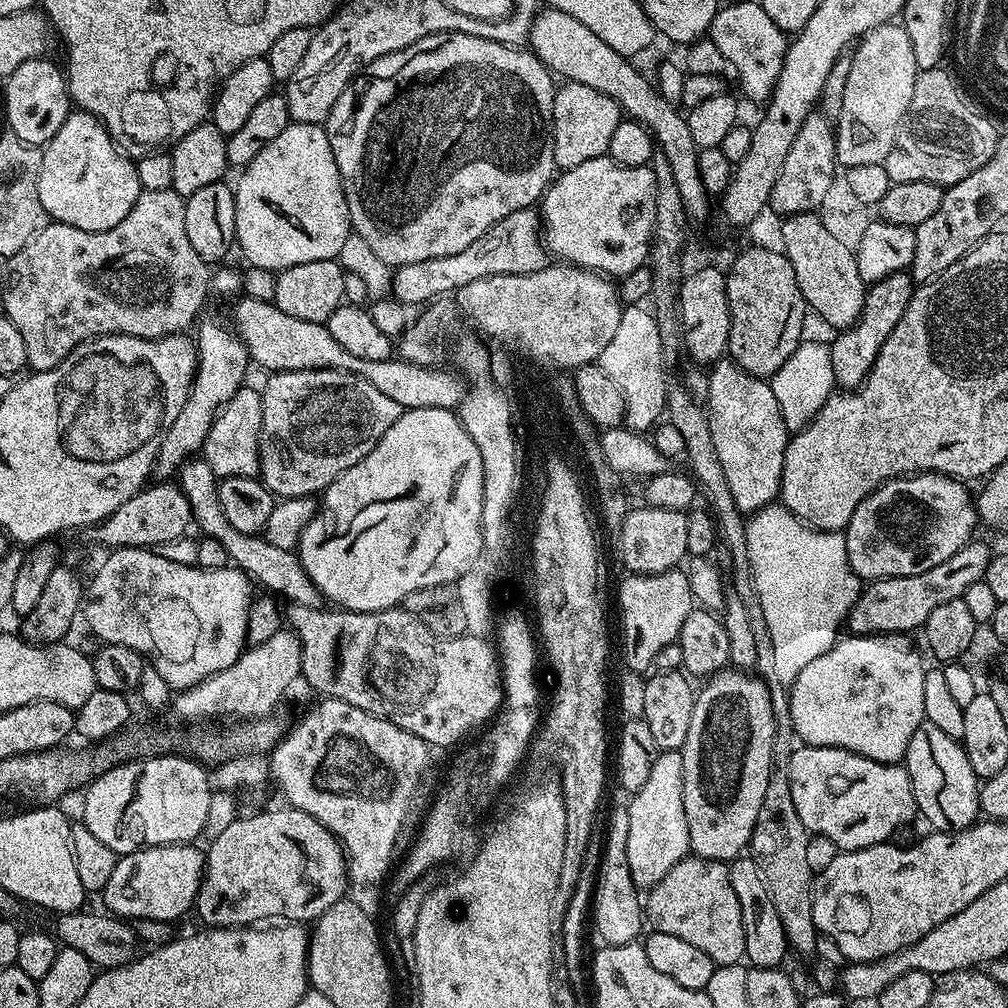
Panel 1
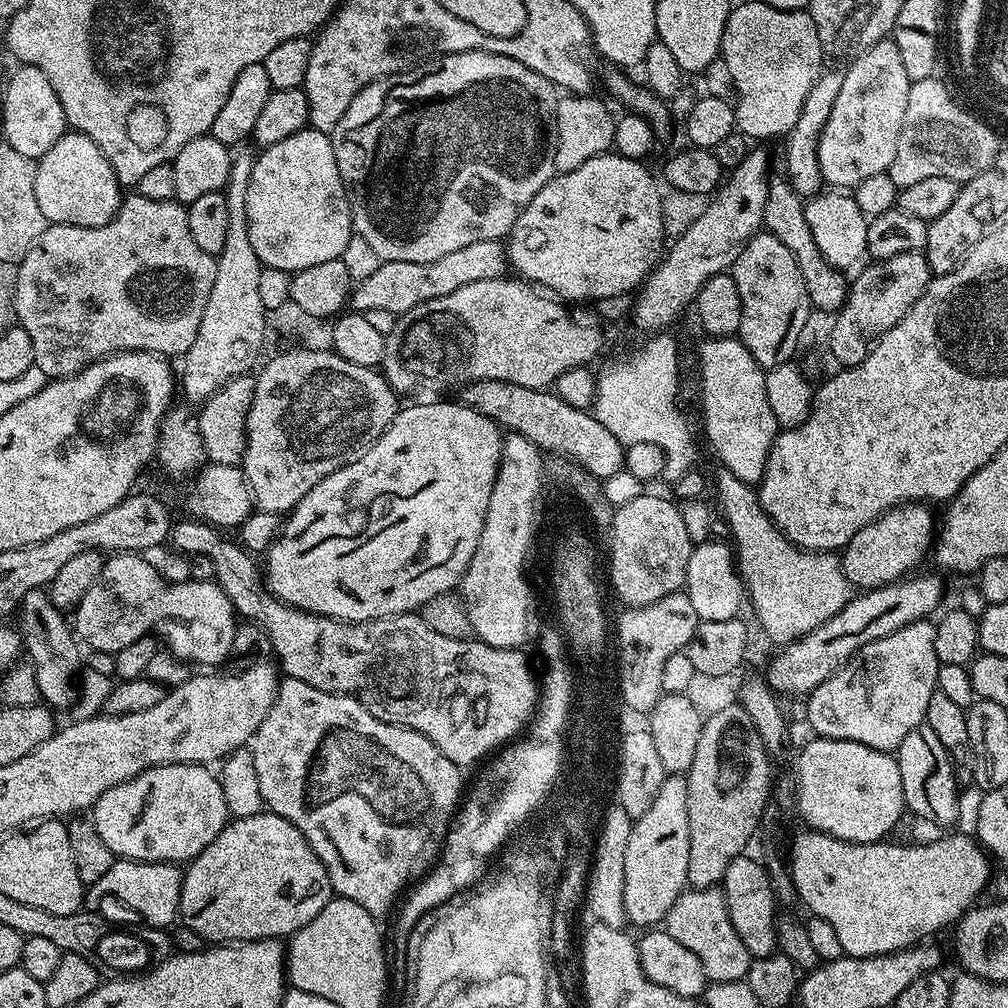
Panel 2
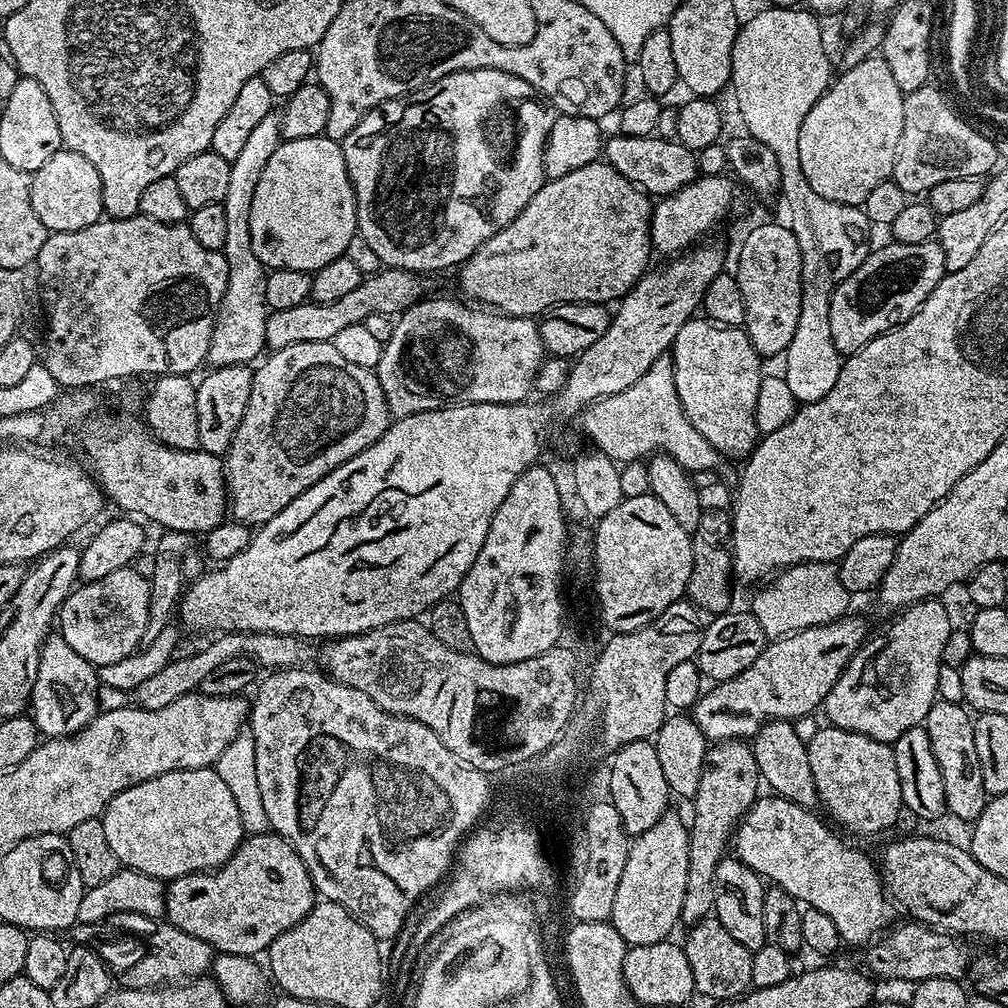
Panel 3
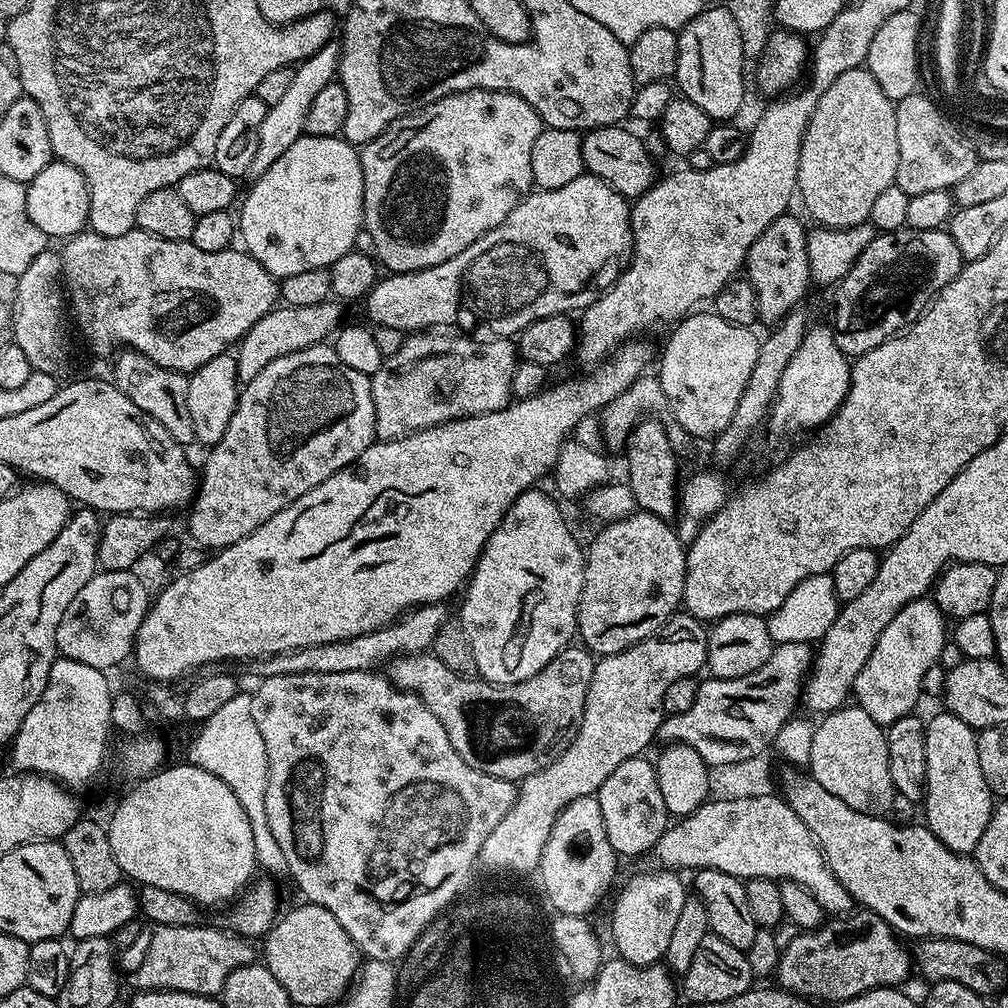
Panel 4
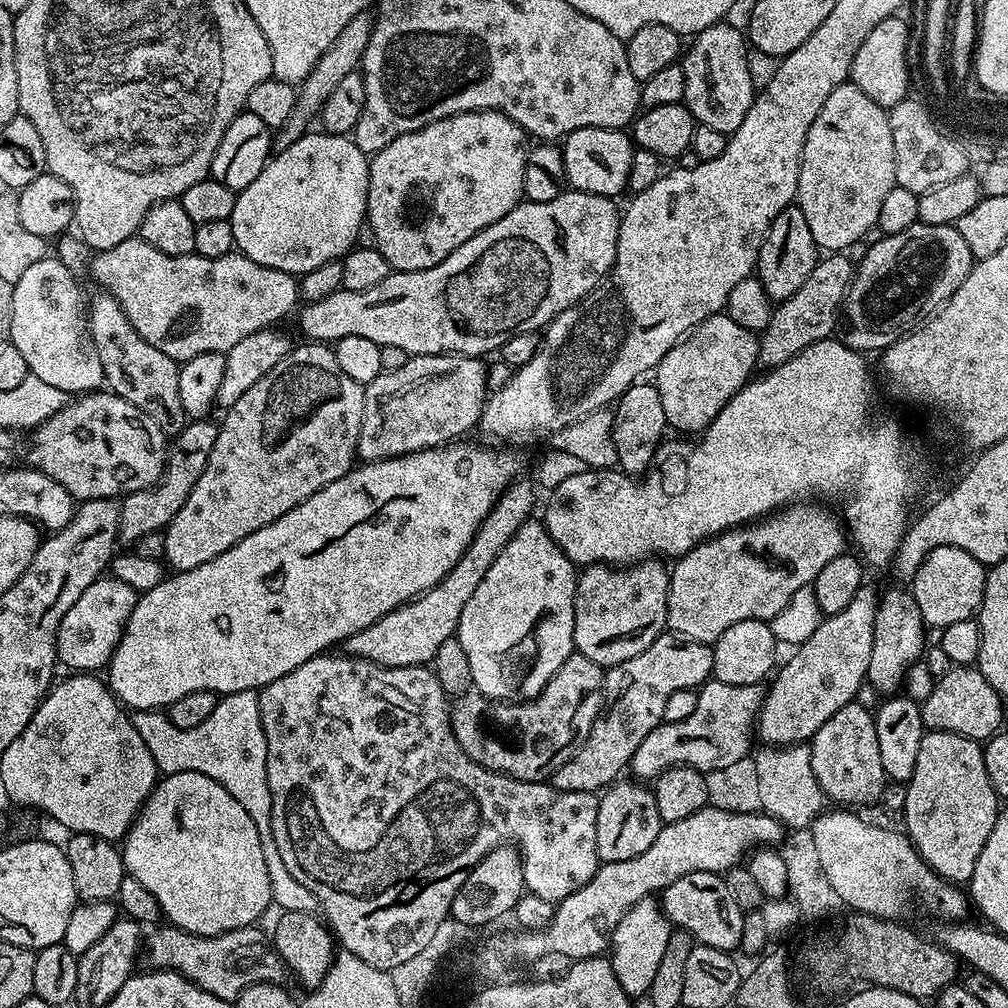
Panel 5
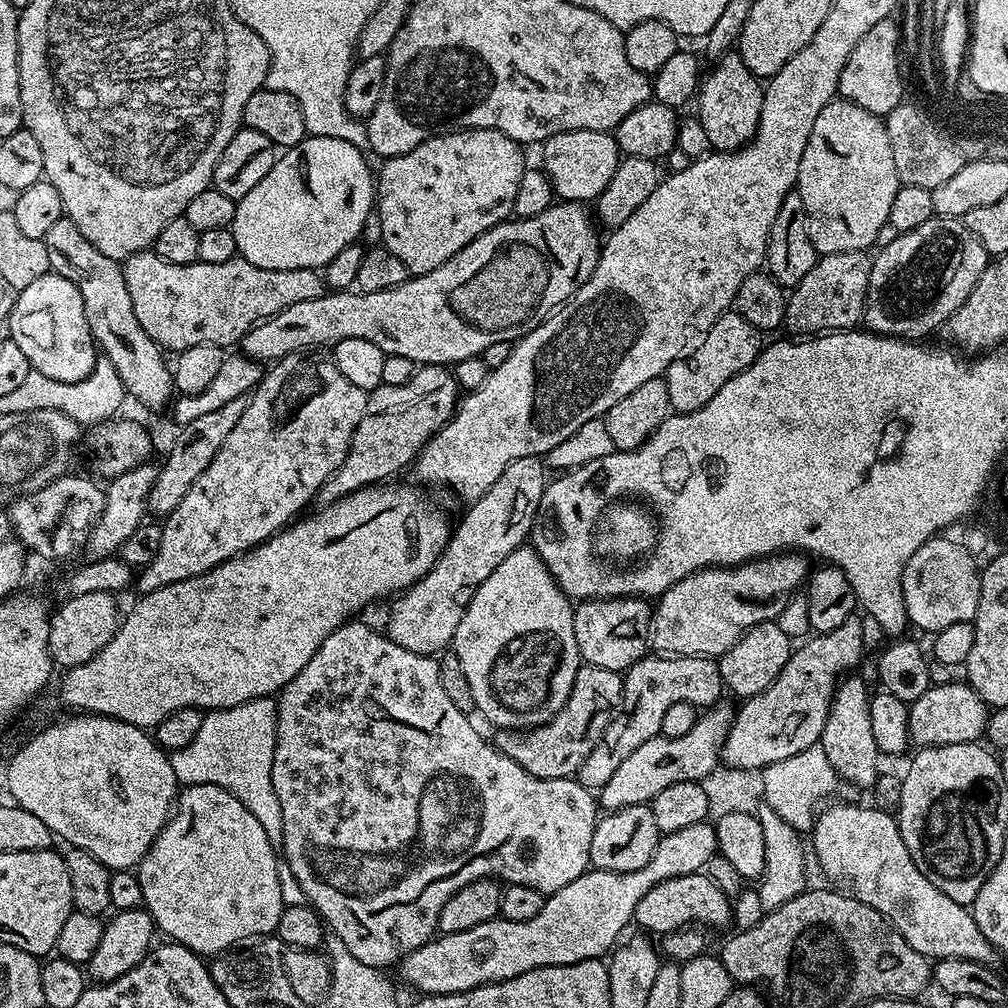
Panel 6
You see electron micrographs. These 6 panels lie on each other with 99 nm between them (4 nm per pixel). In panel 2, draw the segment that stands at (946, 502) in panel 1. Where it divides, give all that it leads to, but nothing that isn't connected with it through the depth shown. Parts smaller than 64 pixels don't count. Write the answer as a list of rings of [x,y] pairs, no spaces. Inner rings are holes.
[[[913,502],[899,504],[889,512],[883,512],[877,520],[872,520],[854,538],[850,538],[847,548],[842,552],[844,573],[849,584],[856,590],[880,588],[883,584],[894,584],[903,580],[909,574],[915,573],[916,568],[924,559],[929,559],[934,548],[934,533],[938,524],[932,521],[932,512],[927,503]]]

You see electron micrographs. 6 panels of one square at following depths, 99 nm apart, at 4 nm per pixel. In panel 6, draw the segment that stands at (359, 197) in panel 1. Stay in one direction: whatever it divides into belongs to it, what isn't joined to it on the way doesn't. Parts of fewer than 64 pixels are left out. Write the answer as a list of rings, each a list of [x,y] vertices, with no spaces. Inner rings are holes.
[[[464,128],[460,132],[447,132],[441,136],[431,136],[429,140],[423,140],[414,150],[410,150],[401,156],[390,156],[383,161],[384,164],[378,168],[378,175],[375,177],[376,199],[374,201],[374,212],[378,217],[378,236],[382,241],[382,246],[390,250],[390,254],[395,254],[401,260],[402,266],[412,276],[421,276],[430,270],[438,270],[442,262],[454,258],[458,250],[462,250],[474,238],[478,238],[486,230],[490,230],[495,224],[502,224],[513,215],[514,194],[518,194],[518,182],[522,182],[522,174],[526,167],[524,161],[525,149],[516,140],[510,139],[506,134],[498,130],[486,130],[485,128]]]

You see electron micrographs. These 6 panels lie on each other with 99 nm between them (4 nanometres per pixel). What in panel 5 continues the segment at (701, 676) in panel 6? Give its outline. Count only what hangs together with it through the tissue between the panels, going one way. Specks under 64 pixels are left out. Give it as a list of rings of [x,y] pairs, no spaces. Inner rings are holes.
[[[665,634],[650,642],[642,654],[618,662],[604,673],[602,696],[606,703],[584,745],[550,778],[553,788],[561,792],[599,793],[632,763],[634,750],[664,719],[662,709],[674,690],[699,689],[712,676],[712,649],[709,645],[675,634]]]

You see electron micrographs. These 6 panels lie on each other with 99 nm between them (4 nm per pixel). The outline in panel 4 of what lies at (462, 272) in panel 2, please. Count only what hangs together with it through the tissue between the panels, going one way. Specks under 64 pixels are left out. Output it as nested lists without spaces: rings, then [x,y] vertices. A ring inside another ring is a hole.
[[[329,298],[318,302],[318,306],[284,304],[270,309],[262,318],[258,318],[258,322],[254,322],[254,326],[250,326],[250,330],[238,341],[238,347],[234,352],[238,378],[241,382],[258,378],[258,374],[262,374],[262,370],[270,366],[270,362],[286,358],[286,354],[294,354],[298,350],[306,350],[315,344],[325,343],[330,334],[341,327],[345,319],[344,308],[345,305],[341,301]]]

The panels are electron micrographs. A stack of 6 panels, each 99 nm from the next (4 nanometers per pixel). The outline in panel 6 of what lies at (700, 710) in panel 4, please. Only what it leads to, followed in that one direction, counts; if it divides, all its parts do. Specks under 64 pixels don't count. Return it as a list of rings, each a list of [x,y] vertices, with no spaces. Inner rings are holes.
[[[717,702],[701,711],[697,715],[694,726],[686,730],[679,738],[666,738],[659,735],[650,738],[650,742],[642,742],[618,770],[610,777],[610,782],[599,789],[598,804],[601,809],[616,812],[619,808],[648,804],[666,786],[674,786],[674,782],[701,782],[714,771],[722,760],[726,734],[732,725],[734,715],[733,705]]]

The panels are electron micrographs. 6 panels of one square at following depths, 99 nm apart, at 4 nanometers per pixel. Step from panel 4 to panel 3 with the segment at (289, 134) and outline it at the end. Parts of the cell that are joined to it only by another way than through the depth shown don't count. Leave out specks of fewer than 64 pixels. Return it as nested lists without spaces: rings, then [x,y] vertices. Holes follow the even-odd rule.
[[[273,111],[266,114],[262,122],[258,122],[257,128],[250,133],[248,141],[238,153],[238,158],[231,161],[230,182],[226,186],[226,198],[223,202],[226,210],[226,246],[222,251],[228,263],[228,281],[226,282],[226,294],[222,294],[222,302],[216,312],[214,330],[210,334],[210,348],[206,360],[212,368],[235,364],[251,365],[252,359],[266,348],[264,338],[266,322],[270,315],[270,309],[266,303],[266,269],[258,258],[258,254],[254,254],[254,242],[250,238],[250,206],[254,206],[254,190],[258,190],[258,178],[262,178],[262,170],[266,170],[266,162],[270,162],[270,154],[274,154],[274,150],[280,143],[282,143],[280,117]]]

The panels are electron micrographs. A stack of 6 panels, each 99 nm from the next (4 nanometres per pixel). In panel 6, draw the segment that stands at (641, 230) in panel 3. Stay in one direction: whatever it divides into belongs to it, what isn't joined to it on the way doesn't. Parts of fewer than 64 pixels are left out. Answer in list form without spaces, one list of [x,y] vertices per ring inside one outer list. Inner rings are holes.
[[[556,202],[552,207],[542,210],[542,214],[537,216],[509,218],[502,224],[495,224],[478,238],[474,238],[465,248],[458,250],[458,254],[454,254],[454,258],[442,262],[442,266],[438,266],[438,270],[430,270],[421,276],[412,276],[406,282],[402,282],[390,290],[382,290],[378,294],[362,294],[355,290],[332,290],[318,298],[310,298],[310,302],[294,302],[294,306],[286,306],[286,310],[282,310],[268,320],[263,320],[261,324],[252,327],[244,335],[244,339],[240,341],[239,351],[257,362],[265,362],[264,360],[275,362],[283,356],[290,356],[301,350],[331,350],[338,342],[342,342],[342,338],[363,338],[366,342],[374,342],[374,346],[378,346],[378,350],[382,350],[385,356],[410,358],[417,366],[426,364],[454,366],[462,358],[481,355],[486,350],[486,346],[491,346],[494,342],[515,342],[530,330],[537,328],[547,316],[551,316],[556,309],[572,299],[578,289],[588,281],[590,274],[594,274],[594,266],[598,266],[602,240],[601,237],[596,237],[597,225],[594,223],[589,209],[587,212],[584,208],[587,207],[580,202]]]

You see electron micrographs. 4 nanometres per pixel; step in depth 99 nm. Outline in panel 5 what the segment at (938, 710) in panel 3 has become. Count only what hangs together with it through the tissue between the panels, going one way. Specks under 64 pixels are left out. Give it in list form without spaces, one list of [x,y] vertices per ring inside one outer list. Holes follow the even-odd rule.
[[[925,731],[924,737],[922,738],[922,746],[918,746],[918,762],[914,762],[914,772],[911,780],[907,781],[905,792],[906,802],[902,813],[902,820],[904,820],[905,826],[903,825],[903,827],[906,829],[906,835],[912,839],[913,846],[920,851],[920,856],[946,881],[960,886],[971,880],[974,874],[974,866],[978,866],[978,854],[982,854],[982,846],[986,846],[986,838],[990,838],[990,830],[994,830],[994,822],[998,818],[1002,807],[1002,801],[996,795],[994,786],[990,782],[990,774],[986,774],[983,747],[977,741],[966,738],[965,736],[959,736],[953,732]]]

